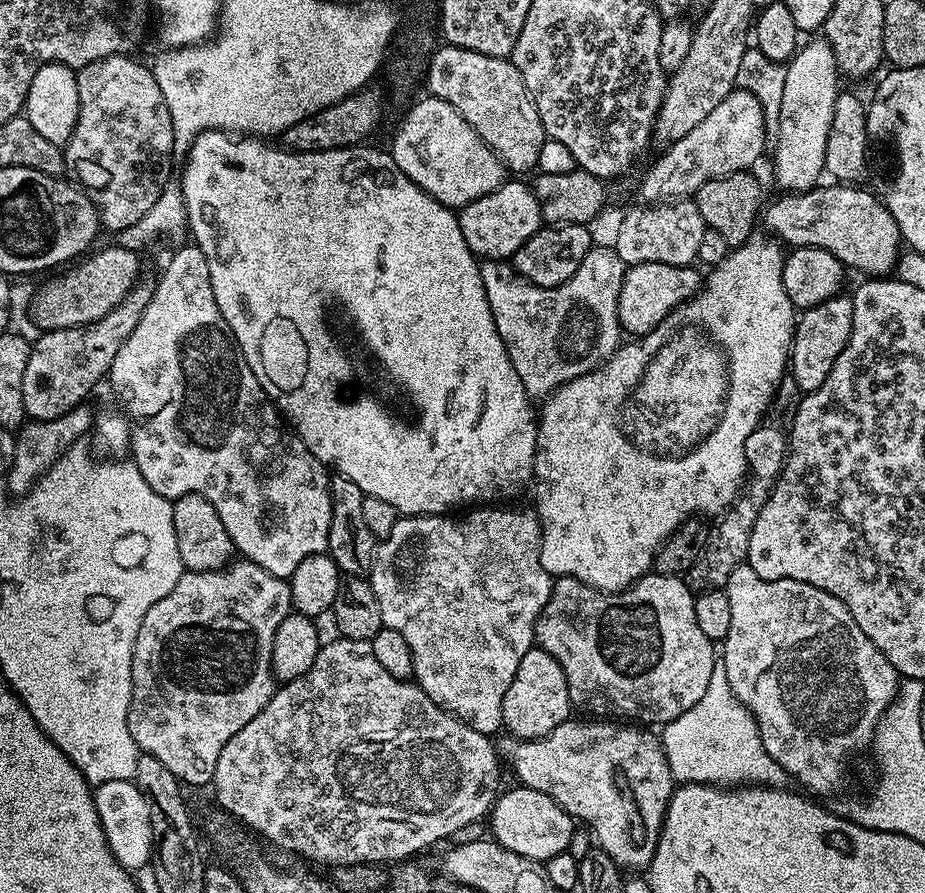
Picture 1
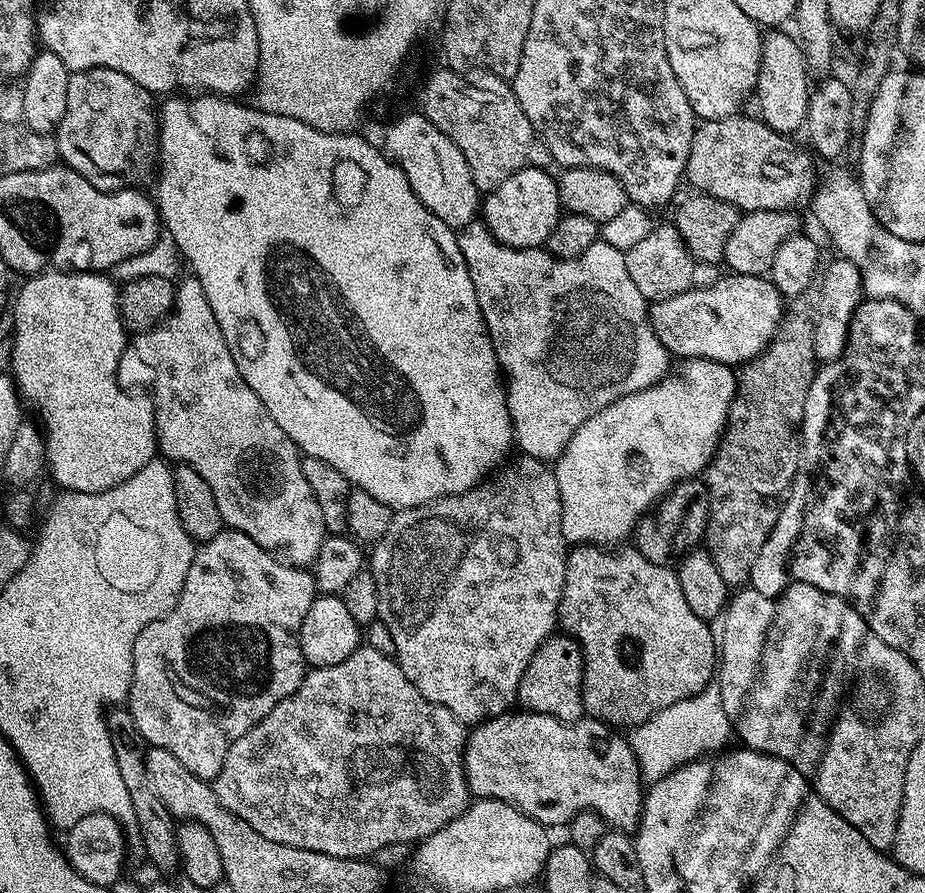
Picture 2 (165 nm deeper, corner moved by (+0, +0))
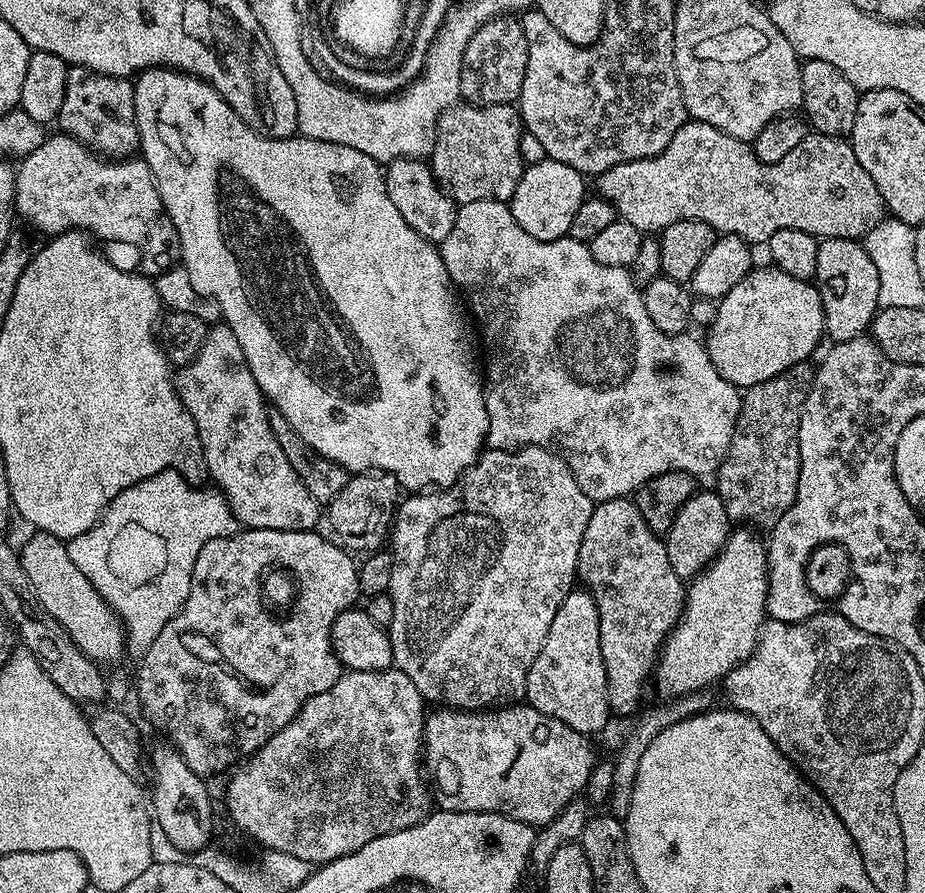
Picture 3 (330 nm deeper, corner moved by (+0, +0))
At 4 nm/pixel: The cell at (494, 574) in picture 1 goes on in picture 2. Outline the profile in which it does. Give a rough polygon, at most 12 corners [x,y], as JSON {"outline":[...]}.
{"outline":[[525,455],[393,511],[378,618],[465,726],[517,703],[566,578]]}

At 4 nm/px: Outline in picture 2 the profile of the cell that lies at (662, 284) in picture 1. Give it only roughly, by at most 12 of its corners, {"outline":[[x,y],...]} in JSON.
{"outline":[[724,274],[649,307],[673,357],[743,366],[776,339],[785,297]]}

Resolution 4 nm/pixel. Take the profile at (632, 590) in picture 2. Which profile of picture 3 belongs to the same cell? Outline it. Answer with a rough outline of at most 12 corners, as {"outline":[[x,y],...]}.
{"outline":[[635,499],[601,500],[576,575],[608,706],[649,687],[686,584]]}

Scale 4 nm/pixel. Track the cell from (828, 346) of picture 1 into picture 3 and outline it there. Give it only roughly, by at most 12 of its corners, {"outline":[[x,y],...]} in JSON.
{"outline":[[860,240],[818,243],[824,331],[865,335],[880,308],[878,270]]}

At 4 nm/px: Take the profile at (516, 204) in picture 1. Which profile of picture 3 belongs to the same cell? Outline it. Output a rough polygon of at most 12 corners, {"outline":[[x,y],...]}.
{"outline":[[527,165],[510,201],[530,238],[565,239],[585,173]]}

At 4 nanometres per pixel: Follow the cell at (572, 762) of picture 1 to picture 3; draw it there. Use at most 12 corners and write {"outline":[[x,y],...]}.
{"outline":[[531,706],[427,713],[441,812],[549,824],[598,762]]}

